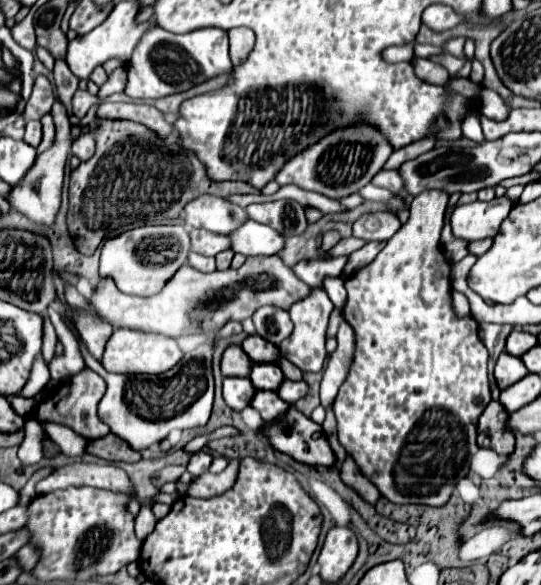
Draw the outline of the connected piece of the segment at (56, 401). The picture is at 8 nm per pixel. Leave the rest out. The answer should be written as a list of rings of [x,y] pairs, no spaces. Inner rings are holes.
[[[83,368],[67,384],[63,384],[61,390],[49,392],[45,396],[45,400],[39,402],[35,418],[39,422],[55,422],[55,424],[69,426],[71,430],[75,430],[77,434],[81,434],[87,440],[95,440],[95,438],[107,436],[109,434],[109,426],[103,424],[99,420],[99,416],[97,416],[97,402],[101,400],[103,394],[105,394],[105,380],[97,372],[93,372],[91,368]]]

